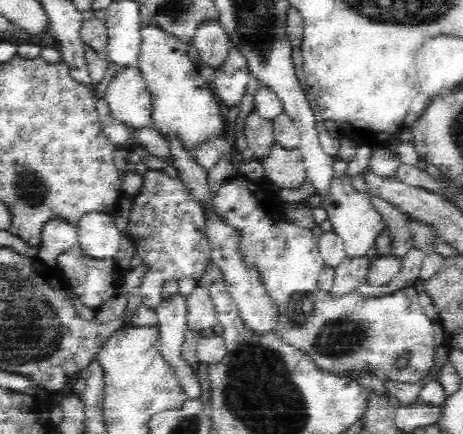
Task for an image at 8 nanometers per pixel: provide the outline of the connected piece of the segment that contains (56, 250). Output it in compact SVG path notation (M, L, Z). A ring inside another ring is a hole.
M52 219L42 229L38 243L38 257L56 269L58 259L78 243L80 243L80 233L76 225L64 219Z

